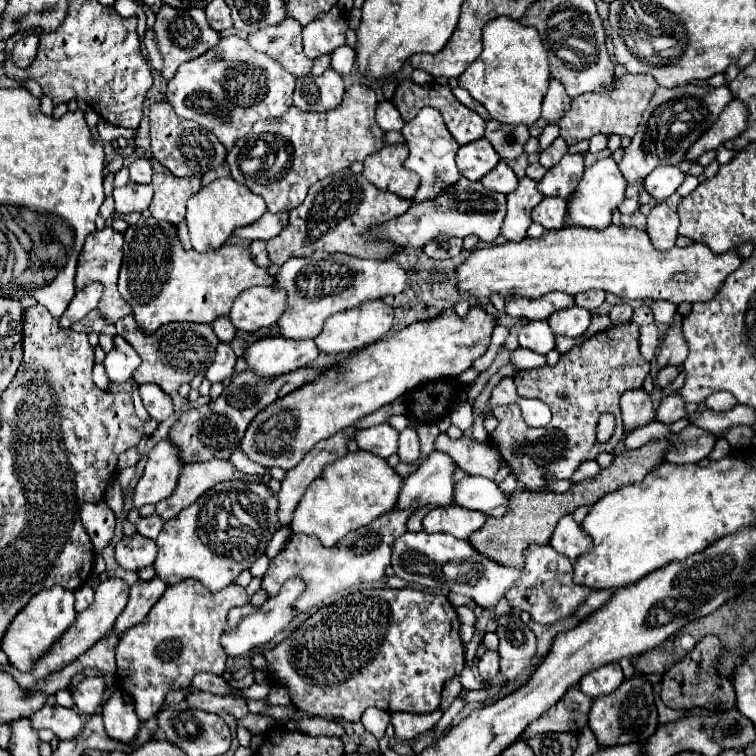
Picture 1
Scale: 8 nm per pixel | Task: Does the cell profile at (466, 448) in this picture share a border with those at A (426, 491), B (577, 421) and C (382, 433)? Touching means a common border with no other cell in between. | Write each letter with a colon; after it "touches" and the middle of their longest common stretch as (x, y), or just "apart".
A: touches (448, 455)
B: touches (498, 449)
C: apart

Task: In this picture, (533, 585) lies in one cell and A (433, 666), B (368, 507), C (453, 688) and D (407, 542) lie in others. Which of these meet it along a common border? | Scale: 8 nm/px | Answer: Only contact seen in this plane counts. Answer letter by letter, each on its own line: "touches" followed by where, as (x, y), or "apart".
A: apart
B: apart
C: apart
D: touches (516, 582)

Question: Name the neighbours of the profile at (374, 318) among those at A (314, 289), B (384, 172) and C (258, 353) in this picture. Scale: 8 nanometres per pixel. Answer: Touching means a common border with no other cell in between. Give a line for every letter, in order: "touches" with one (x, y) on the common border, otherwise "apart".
A: touches (346, 310)
B: apart
C: touches (315, 346)

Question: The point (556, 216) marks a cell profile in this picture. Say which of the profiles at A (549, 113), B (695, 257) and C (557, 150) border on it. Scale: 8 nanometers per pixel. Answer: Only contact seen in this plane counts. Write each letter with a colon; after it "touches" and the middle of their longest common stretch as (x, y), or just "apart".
A: apart
B: touches (556, 228)
C: apart

